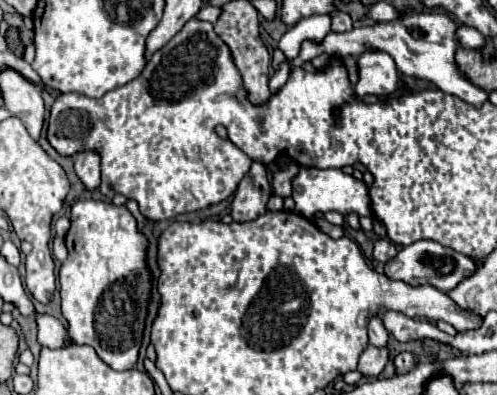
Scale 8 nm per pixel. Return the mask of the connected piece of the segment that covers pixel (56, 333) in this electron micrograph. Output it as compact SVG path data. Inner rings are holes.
M45 315L45 319L39 319L39 343L43 347L57 349L69 343L69 335L55 317Z

